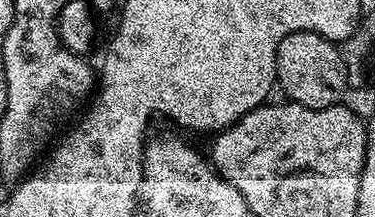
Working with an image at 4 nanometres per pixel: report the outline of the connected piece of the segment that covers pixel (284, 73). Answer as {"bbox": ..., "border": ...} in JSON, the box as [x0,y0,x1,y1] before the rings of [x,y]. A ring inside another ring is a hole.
{"bbox":[275,32,349,108],"border":[[[294,32],[289,34],[277,46],[277,58],[275,59],[275,78],[278,87],[283,87],[283,92],[288,101],[300,104],[306,108],[331,108],[335,104],[343,104],[343,95],[349,90],[347,61],[340,45],[334,40],[327,40],[316,32]]]}

